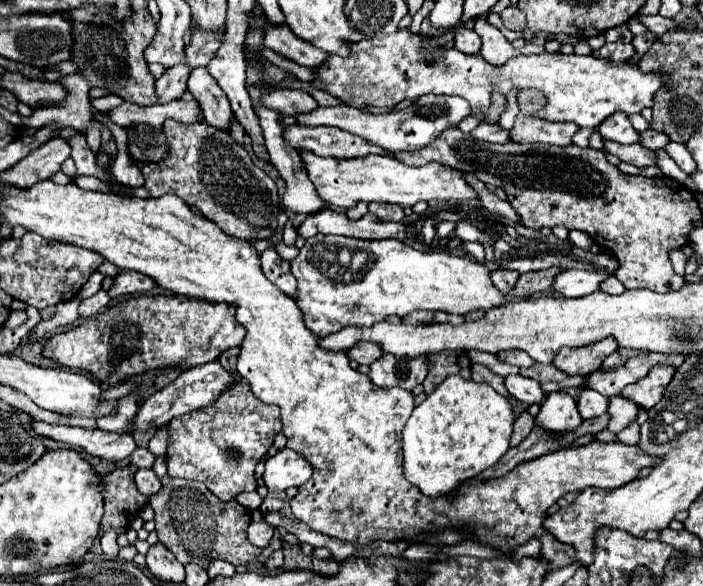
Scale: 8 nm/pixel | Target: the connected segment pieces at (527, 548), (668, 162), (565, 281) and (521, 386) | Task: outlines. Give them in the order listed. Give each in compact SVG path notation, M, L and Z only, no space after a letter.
M533 538L531 542L525 542L523 546L519 546L519 550L515 550L515 554L509 554L509 558L513 558L513 560L521 560L525 556L541 558L541 550L539 550L539 540L537 538Z
M657 150L657 162L659 162L659 168L661 168L661 172L667 176L667 178L671 178L671 180L677 180L679 184L683 184L685 180L687 180L687 174L663 152L663 150Z
M565 270L553 278L553 290L565 298L579 298L599 290L599 284L609 274L601 272L587 272L587 270Z
M521 374L517 376L507 376L505 378L505 388L507 392L517 398L519 402L525 402L525 404L533 404L533 402L543 402L545 394L541 392L539 388L539 382L531 380L531 378L525 378Z

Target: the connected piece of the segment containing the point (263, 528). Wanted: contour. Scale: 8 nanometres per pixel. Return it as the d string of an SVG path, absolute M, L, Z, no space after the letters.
M251 522L249 524L249 530L247 530L247 538L251 544L259 546L259 548L265 548L269 544L273 536L273 526L267 524L267 522Z

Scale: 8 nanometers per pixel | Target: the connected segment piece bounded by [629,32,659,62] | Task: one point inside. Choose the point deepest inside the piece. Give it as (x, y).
(642, 43)

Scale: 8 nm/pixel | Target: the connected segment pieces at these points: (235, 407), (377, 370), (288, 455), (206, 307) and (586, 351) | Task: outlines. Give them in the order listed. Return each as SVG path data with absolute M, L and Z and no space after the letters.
M243 380L227 390L227 394L221 394L211 406L173 418L167 428L169 476L199 480L219 500L227 502L241 492L257 490L255 466L273 446L275 434L281 430L281 418L279 408L259 402Z
M385 354L369 366L369 378L379 388L405 388L413 390L421 384L429 372L429 354L419 358L395 358L393 354Z
M283 448L265 462L263 480L271 492L281 492L291 486L299 488L303 482L311 478L311 474L311 464L299 452Z
M137 296L119 302L117 306L111 306L109 310L85 320L85 324L81 326L47 338L41 354L61 366L91 372L103 386L117 386L129 376L137 376L157 368L169 368L179 364L183 368L203 366L217 360L225 350L239 346L243 338L245 328L239 326L239 322L235 320L235 310L227 304L189 300L183 296Z
M605 338L603 342L595 342L585 348L563 348L553 358L553 366L567 376L587 376L599 370L601 362L617 350L615 338Z

